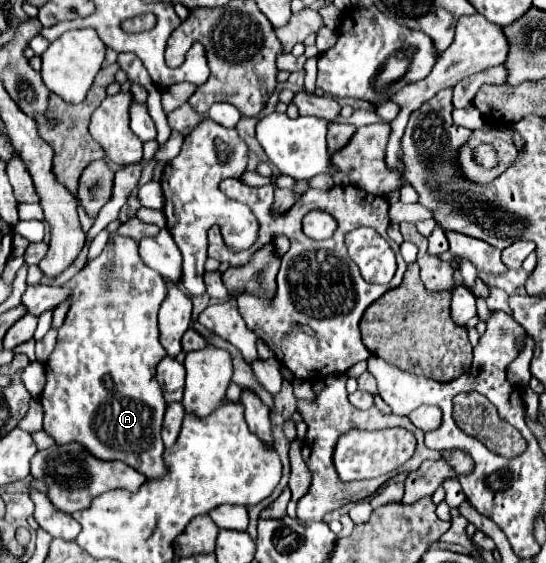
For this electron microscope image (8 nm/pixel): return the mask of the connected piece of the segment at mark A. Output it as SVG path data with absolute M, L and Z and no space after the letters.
M115 237L115 245L107 245L97 259L87 263L65 285L27 285L22 304L27 307L27 313L39 317L41 313L56 308L65 297L71 297L71 307L63 327L59 329L57 345L47 363L43 363L47 367L47 383L39 397L45 411L43 429L57 445L79 441L99 459L119 459L135 467L145 477L165 475L161 457L165 449L161 441L165 399L159 391L159 383L155 381L155 367L163 357L167 357L157 331L157 311L167 297L163 277L139 259L133 239Z

